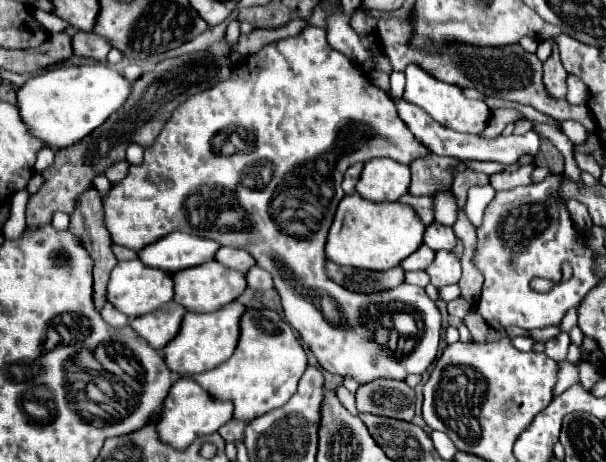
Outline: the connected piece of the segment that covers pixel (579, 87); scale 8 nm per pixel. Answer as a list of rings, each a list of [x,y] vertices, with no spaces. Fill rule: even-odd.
[[[574,75],[568,77],[568,95],[566,101],[572,105],[582,105],[588,103],[588,87]]]

